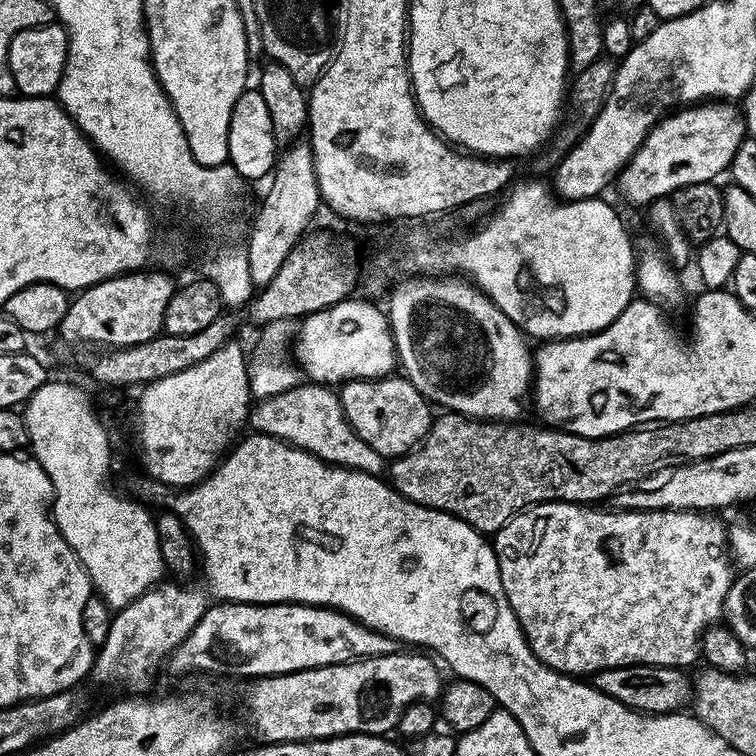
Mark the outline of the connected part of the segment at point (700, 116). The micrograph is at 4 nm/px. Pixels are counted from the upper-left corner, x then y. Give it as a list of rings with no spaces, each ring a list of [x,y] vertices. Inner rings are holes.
[[[701,102],[685,106],[658,121],[652,127],[650,134],[646,134],[644,145],[628,159],[628,164],[620,171],[618,185],[620,192],[632,204],[651,205],[653,200],[662,200],[671,197],[682,186],[690,186],[698,182],[712,182],[729,171],[732,159],[738,146],[746,139],[746,125],[744,117],[736,112],[728,102]]]

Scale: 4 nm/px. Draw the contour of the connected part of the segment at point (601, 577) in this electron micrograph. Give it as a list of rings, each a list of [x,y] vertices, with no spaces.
[[[550,500],[546,504],[533,504],[532,507],[525,508],[523,512],[519,512],[517,516],[509,518],[494,534],[494,547],[496,557],[498,558],[498,570],[502,574],[502,590],[506,590],[506,598],[518,618],[520,628],[528,640],[528,645],[532,647],[534,654],[543,664],[550,666],[555,672],[562,672],[577,678],[584,678],[589,674],[595,674],[607,668],[621,668],[622,666],[630,666],[631,664],[656,664],[660,668],[687,669],[689,667],[687,664],[694,663],[701,655],[700,638],[703,636],[704,631],[715,625],[717,621],[723,617],[724,599],[734,579],[734,571],[732,572],[732,568],[734,569],[734,561],[729,553],[728,528],[726,524],[723,524],[723,522],[716,517],[719,515],[709,514],[707,512],[676,512],[672,508],[670,510],[650,510],[649,512],[625,512],[623,510],[609,510],[607,507],[605,507],[606,509],[600,507],[604,506],[589,506],[588,504],[577,504],[567,500]]]

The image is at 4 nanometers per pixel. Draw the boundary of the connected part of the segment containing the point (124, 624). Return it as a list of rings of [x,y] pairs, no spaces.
[[[161,582],[148,592],[143,592],[137,600],[130,602],[113,615],[110,634],[104,644],[99,645],[92,661],[91,679],[100,684],[117,684],[128,694],[144,694],[152,684],[152,675],[167,661],[171,652],[194,630],[198,618],[210,607],[210,599],[200,588],[184,588],[183,583]]]

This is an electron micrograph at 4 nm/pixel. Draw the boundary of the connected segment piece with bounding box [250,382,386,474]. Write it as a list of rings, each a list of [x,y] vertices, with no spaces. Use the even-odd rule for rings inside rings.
[[[301,382],[285,393],[261,399],[251,409],[250,424],[256,427],[253,429],[261,436],[284,440],[338,468],[355,468],[373,474],[385,471],[385,457],[380,456],[374,446],[366,446],[366,442],[358,438],[342,410],[339,395],[331,387],[315,382]]]

